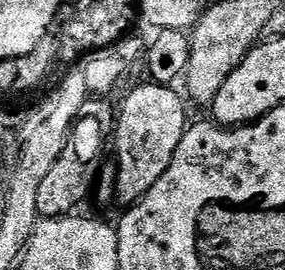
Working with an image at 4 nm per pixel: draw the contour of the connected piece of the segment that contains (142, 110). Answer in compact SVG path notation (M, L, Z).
M153 82L145 83L136 85L123 98L122 108L120 104L116 112L116 123L112 133L112 152L114 148L114 156L118 159L118 164L116 163L116 196L119 201L123 200L123 205L126 206L137 204L144 194L148 194L148 190L152 190L152 186L156 186L156 182L160 182L160 174L164 174L164 170L168 170L168 166L172 162L172 154L176 154L176 146L180 146L180 138L184 138L188 127L187 101L181 95L178 97L173 92L175 90L173 87Z

